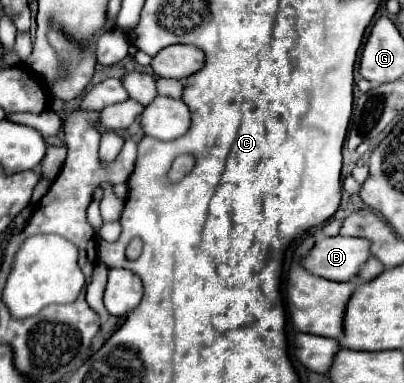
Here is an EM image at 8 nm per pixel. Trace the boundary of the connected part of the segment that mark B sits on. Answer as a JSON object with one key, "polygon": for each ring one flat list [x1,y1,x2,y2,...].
{"polygon":[[324,237,302,259,302,267,332,281,352,281,370,257,370,241,360,237]]}

